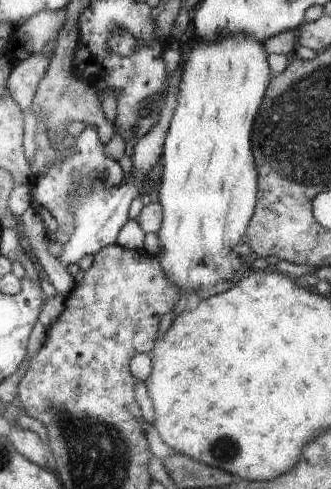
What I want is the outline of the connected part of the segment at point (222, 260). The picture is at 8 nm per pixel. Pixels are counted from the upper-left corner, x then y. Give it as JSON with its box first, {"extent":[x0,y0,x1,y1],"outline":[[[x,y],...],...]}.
{"extent":[154,35,271,294],"outline":[[[231,35],[230,37],[221,37],[212,43],[204,43],[203,41],[191,40],[192,46],[186,56],[181,60],[182,69],[179,88],[177,92],[177,103],[170,119],[168,128],[166,129],[165,141],[159,158],[159,168],[157,175],[160,177],[154,192],[154,198],[161,208],[161,225],[156,234],[156,242],[158,252],[155,254],[156,260],[159,262],[160,268],[167,277],[167,281],[174,285],[181,294],[199,291],[208,287],[213,287],[218,281],[230,280],[233,277],[231,269],[231,260],[241,251],[240,238],[245,234],[246,227],[252,218],[256,202],[257,176],[254,170],[254,158],[252,158],[250,129],[252,128],[252,120],[258,112],[258,106],[262,100],[264,89],[271,77],[268,65],[266,64],[267,55],[262,48],[262,43],[255,41],[245,35]]]}

